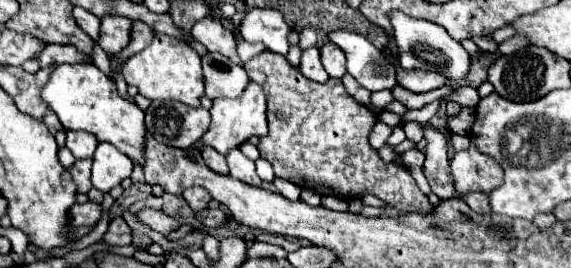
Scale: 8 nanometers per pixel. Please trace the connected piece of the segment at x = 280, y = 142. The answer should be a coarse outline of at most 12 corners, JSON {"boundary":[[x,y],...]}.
{"boundary":[[269,50],[245,70],[267,94],[257,148],[319,196],[369,192],[433,208],[367,138],[377,116],[341,80],[305,80]]}

